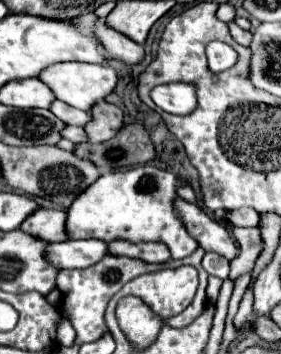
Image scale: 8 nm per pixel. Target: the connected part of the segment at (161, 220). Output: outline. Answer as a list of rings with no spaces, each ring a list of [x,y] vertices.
[[[148,164],[104,172],[66,208],[66,234],[72,240],[98,238],[110,242],[114,238],[124,238],[130,242],[162,242],[170,248],[172,258],[184,258],[198,248],[198,242],[190,238],[172,208],[176,186],[180,184],[186,182],[172,172]]]

